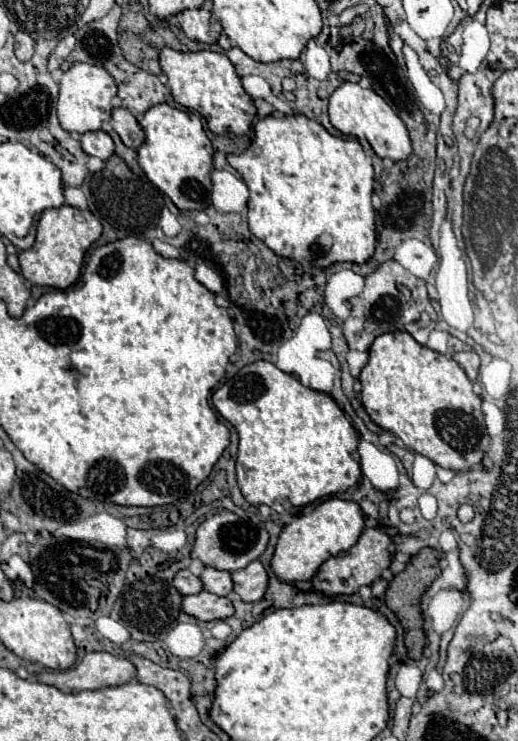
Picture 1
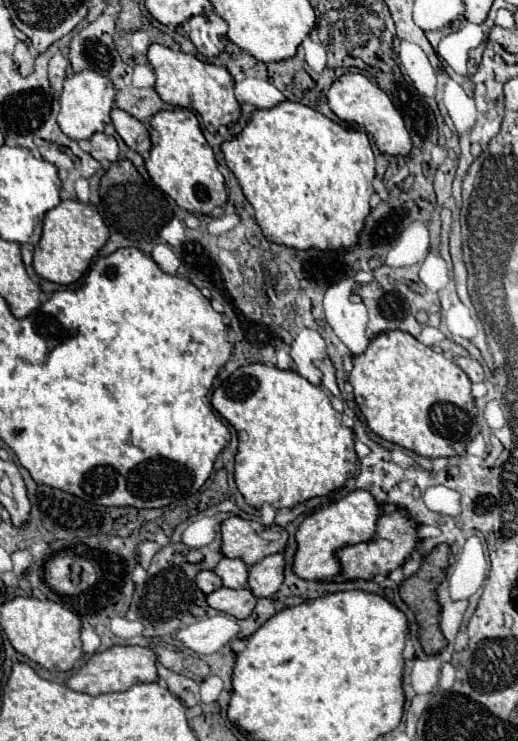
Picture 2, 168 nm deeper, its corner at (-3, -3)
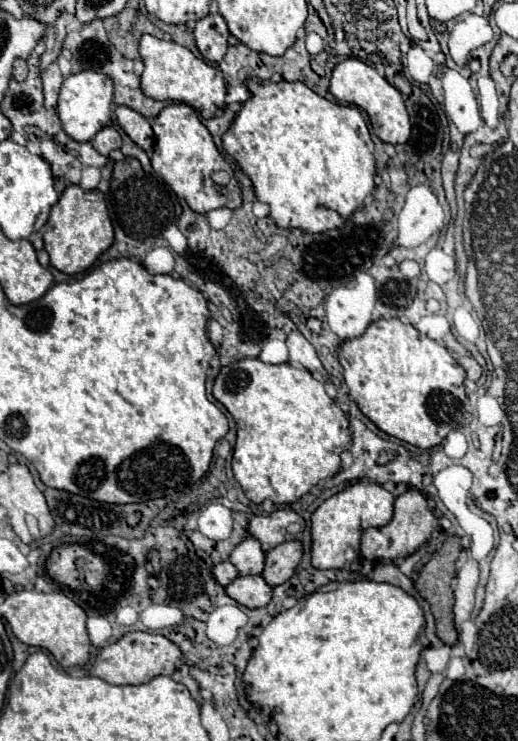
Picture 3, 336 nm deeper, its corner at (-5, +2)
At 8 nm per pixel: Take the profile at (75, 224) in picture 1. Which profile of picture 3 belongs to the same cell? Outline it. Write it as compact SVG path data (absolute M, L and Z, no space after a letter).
M67 186L59 196L59 202L51 208L51 216L43 232L43 244L51 266L57 270L65 274L79 274L87 270L113 244L113 226L103 194L99 190L87 192L81 186Z

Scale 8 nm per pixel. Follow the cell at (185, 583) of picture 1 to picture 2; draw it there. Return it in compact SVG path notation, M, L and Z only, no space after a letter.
M201 571L197 575L197 587L203 591L203 593L213 593L215 589L219 589L223 585L223 581L219 579L219 575L215 575L213 571Z

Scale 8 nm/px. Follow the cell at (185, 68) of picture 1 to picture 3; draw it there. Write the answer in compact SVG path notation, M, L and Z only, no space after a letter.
M145 34L139 42L139 54L143 56L143 62L145 62L145 72L141 76L141 88L149 98L189 104L205 120L213 118L217 110L223 110L227 106L225 104L227 84L223 80L221 70L213 64L207 64L203 58L197 58L189 48L177 42L159 40L155 36Z

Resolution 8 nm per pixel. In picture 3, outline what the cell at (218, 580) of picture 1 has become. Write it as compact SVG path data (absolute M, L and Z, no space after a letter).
M245 538L229 556L229 562L237 568L239 576L261 574L265 566L265 552L261 550L259 542L253 538Z

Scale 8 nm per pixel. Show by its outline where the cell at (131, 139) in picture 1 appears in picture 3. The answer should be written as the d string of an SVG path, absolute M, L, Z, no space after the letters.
M117 106L115 114L117 114L117 122L125 130L125 134L137 146L141 146L147 154L151 154L153 152L153 130L151 130L151 124L147 122L147 118L127 106Z

